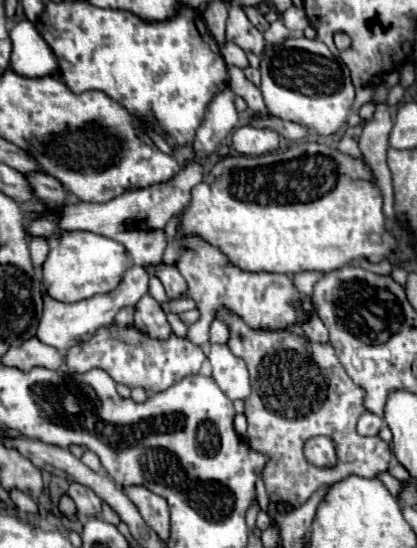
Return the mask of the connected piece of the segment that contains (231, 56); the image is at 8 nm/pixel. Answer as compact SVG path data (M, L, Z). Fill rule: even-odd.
M226 42L220 52L222 52L222 56L224 56L224 60L226 60L228 66L238 66L238 68L246 68L248 66L246 52L240 46L236 46L232 42Z

